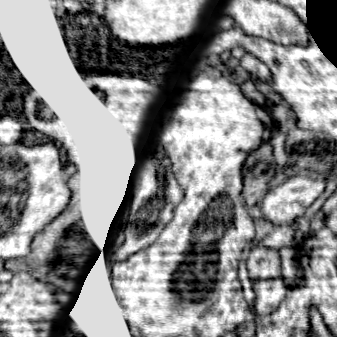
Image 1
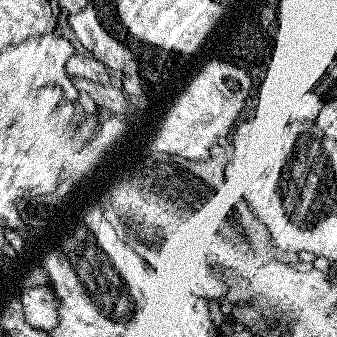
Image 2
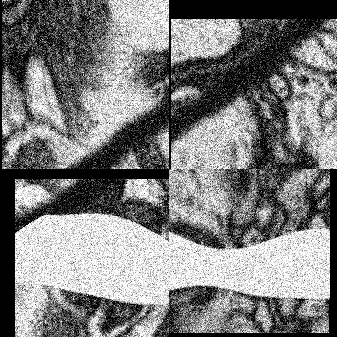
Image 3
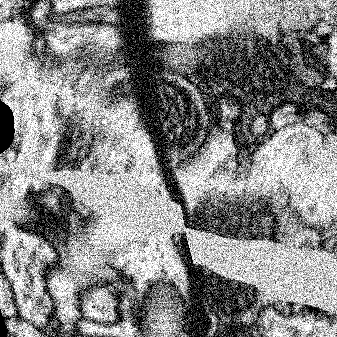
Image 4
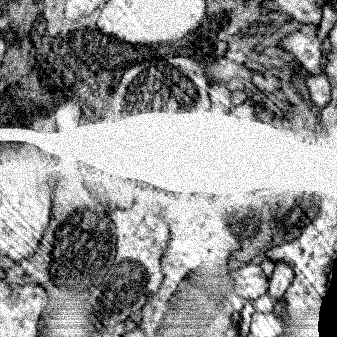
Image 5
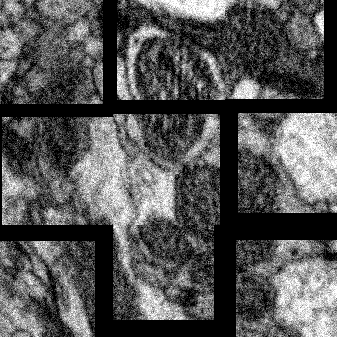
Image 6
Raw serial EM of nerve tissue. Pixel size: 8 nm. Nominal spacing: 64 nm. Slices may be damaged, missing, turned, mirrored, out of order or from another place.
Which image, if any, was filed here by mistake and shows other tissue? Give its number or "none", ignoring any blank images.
none

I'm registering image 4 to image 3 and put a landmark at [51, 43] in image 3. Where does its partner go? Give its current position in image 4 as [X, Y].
[272, 91]

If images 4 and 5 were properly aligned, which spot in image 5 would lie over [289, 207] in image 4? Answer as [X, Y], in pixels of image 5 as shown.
[48, 244]

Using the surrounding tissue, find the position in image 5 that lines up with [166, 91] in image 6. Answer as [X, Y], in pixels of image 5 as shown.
[166, 106]

